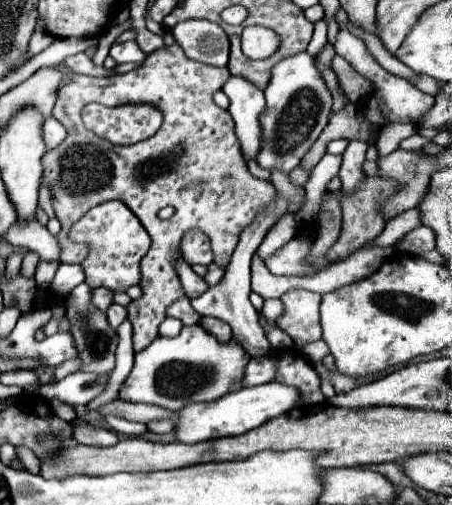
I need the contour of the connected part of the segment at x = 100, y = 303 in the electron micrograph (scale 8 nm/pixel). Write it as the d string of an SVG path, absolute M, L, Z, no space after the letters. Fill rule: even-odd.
M94 288L94 290L92 290L92 300L90 300L90 302L92 302L98 310L106 312L108 306L112 304L112 296L114 296L114 292L110 292L108 288Z

